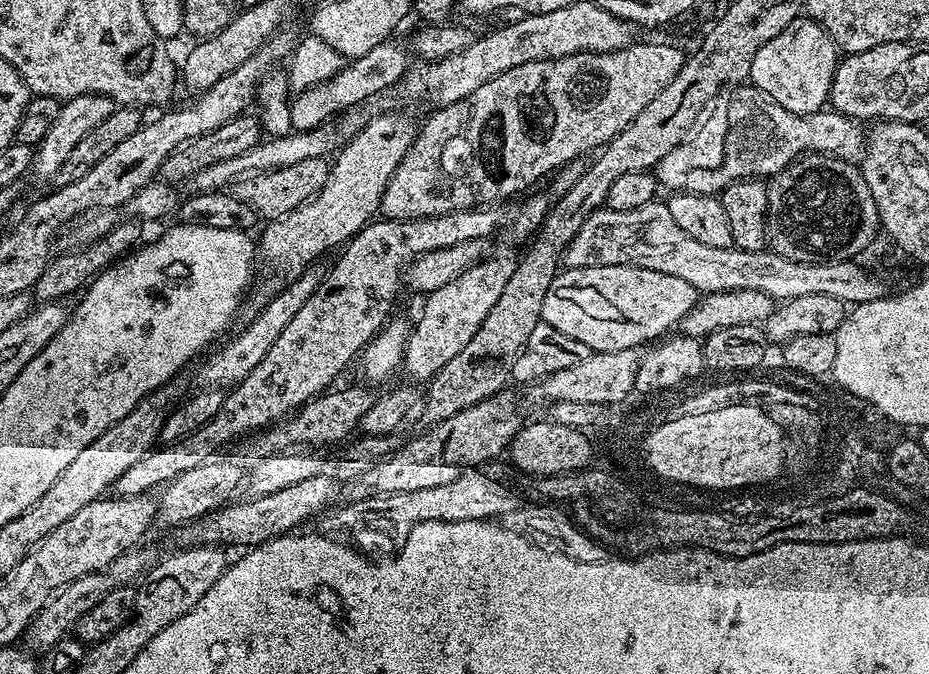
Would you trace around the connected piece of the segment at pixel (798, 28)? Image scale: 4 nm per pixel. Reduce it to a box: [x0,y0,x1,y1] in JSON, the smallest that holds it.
[750,18,838,116]

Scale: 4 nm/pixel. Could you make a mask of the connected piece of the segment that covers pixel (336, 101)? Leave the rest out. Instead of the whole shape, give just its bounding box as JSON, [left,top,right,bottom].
[290,38,410,132]

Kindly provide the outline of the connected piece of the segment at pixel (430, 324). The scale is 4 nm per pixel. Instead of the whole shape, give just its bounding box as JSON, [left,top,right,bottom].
[402,255,518,382]

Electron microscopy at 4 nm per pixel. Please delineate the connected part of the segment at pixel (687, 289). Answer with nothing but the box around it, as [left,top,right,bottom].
[541,264,697,352]

